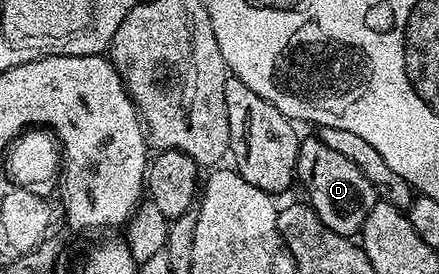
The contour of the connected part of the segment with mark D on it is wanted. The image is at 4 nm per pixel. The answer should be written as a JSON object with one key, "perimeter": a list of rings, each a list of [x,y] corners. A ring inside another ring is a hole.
{"perimeter":[[[316,135],[305,136],[300,142],[296,160],[296,177],[299,184],[300,181],[304,184],[304,189],[308,192],[307,204],[311,205],[318,219],[322,219],[322,223],[330,227],[330,231],[343,237],[359,234],[366,215],[370,215],[378,200],[370,179],[362,175],[358,163],[346,159],[342,151],[328,147]]]}

